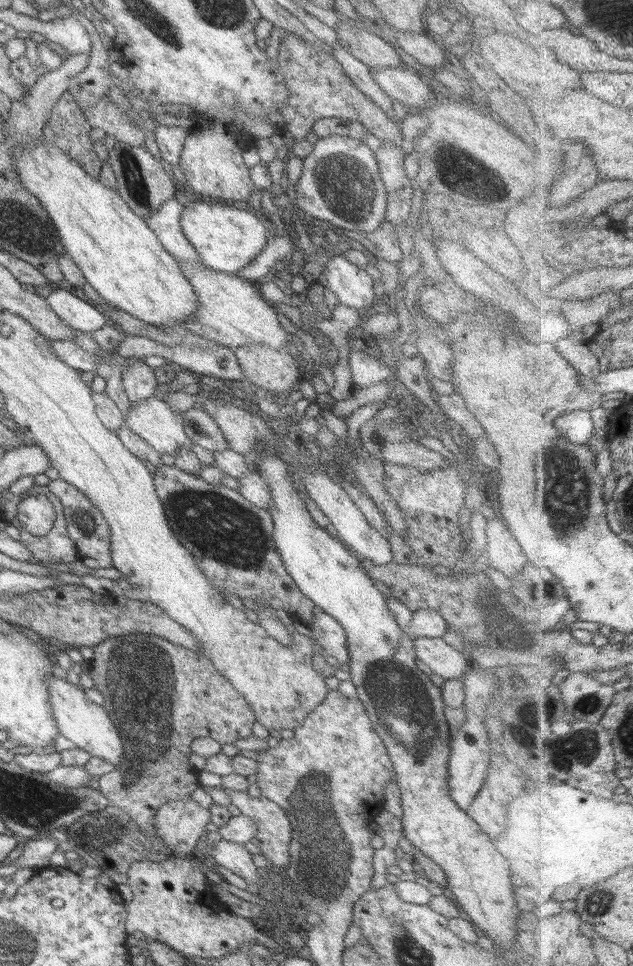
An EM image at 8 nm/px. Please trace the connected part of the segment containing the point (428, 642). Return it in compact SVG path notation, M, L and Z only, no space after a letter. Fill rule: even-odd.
M413 638L415 658L444 680L461 679L469 661L441 638Z

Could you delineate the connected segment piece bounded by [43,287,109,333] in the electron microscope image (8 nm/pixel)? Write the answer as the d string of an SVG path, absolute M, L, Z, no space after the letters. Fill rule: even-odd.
M54 287L43 292L49 310L69 328L91 333L109 323L109 318L65 289Z

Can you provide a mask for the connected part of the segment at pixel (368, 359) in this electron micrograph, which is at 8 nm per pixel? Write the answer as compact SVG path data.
M350 351L347 356L350 381L354 388L369 388L382 380L393 376L392 369L386 361L380 363L379 356L372 353Z

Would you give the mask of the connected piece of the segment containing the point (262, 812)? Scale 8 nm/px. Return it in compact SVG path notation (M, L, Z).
M224 789L230 803L236 806L241 816L254 821L255 834L250 840L270 866L286 868L289 862L288 844L292 828L284 810L263 796L251 797L246 792Z

